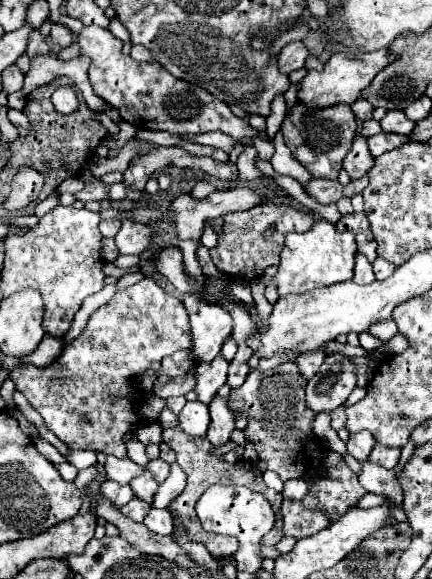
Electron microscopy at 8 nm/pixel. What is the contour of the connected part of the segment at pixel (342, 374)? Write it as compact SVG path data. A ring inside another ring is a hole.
M331 354L321 364L319 372L307 382L307 408L313 412L333 412L355 388L353 364L343 354Z

